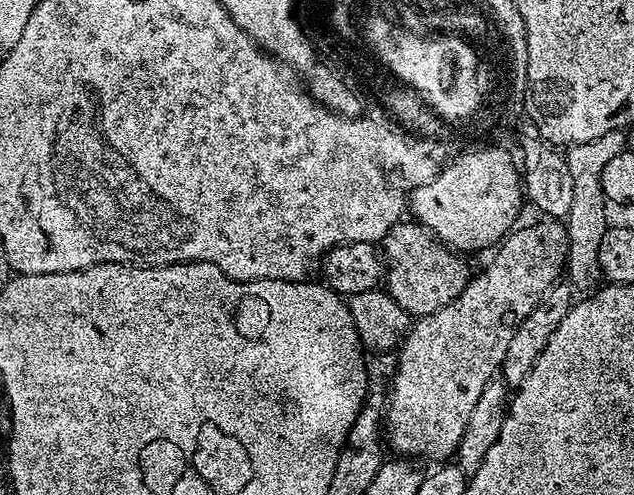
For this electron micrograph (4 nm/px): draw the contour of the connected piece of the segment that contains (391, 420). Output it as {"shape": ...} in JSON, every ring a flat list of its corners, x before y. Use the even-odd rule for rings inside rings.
{"shape":[[537,217,531,222,523,221,515,225,493,251,494,259,479,274,477,271,454,299,431,314,419,317,402,339,397,351,398,367,390,382,390,398,388,394,384,402,384,438,389,449,390,446,394,449,395,455,446,460,457,451,472,407,480,392,484,392,484,384,491,382,499,371,516,328,524,316,532,312,544,292,559,279,566,265,565,221,561,218]]}

